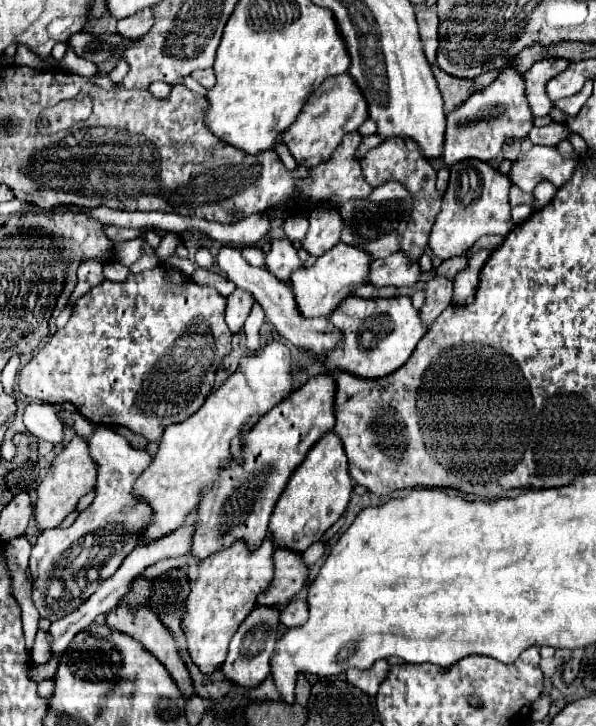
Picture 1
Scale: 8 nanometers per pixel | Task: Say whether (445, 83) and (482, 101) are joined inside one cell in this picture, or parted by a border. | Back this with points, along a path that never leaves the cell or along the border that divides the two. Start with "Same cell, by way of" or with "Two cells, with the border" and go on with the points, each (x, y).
Two cells, with the border (447, 115), (462, 104), (465, 104), (466, 100), (470, 99), (470, 96), (493, 84), (494, 80), (497, 80), (498, 76), (502, 73), (502, 69)

